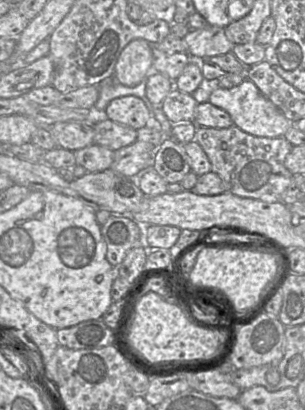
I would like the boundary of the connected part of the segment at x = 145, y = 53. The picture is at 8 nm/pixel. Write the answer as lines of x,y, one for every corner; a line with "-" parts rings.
135,39
121,51
114,70
114,80
124,86
136,86
153,71
153,48
144,39

